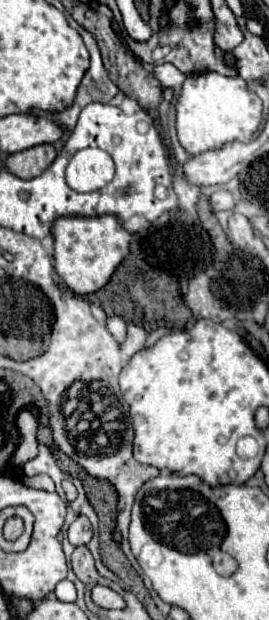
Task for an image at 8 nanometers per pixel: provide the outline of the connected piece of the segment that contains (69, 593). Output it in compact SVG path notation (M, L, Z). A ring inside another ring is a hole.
M63 579L63 581L59 581L59 583L57 583L57 587L55 587L55 595L57 595L57 599L59 599L59 601L73 603L73 601L75 601L75 597L77 597L77 589L75 589L73 581Z

